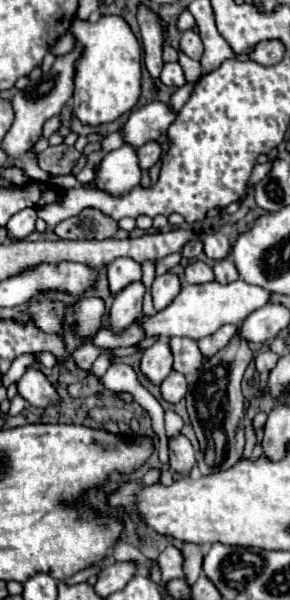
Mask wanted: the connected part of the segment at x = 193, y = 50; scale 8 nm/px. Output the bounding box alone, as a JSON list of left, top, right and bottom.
[180,29,204,61]

